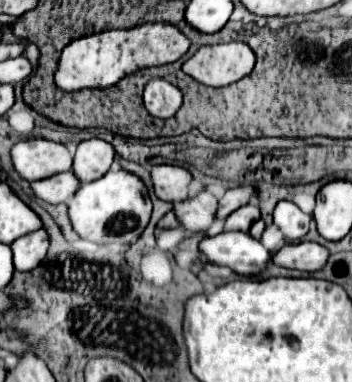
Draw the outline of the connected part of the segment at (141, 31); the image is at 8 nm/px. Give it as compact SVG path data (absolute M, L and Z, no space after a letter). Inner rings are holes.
M152 22L130 30L106 30L100 34L78 38L68 44L62 52L54 80L58 88L68 92L82 88L108 88L120 82L124 76L138 72L146 66L176 62L188 52L188 48L190 40L170 22Z

